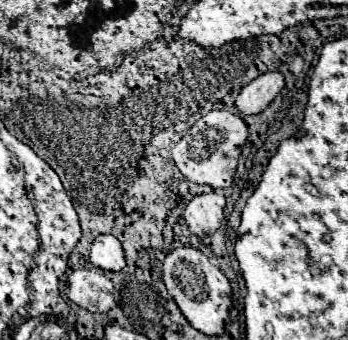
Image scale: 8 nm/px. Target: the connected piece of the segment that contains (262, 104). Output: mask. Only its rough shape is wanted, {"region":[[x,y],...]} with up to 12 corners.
{"region":[[266,71],[238,95],[244,115],[260,113],[284,89],[280,71]]}

